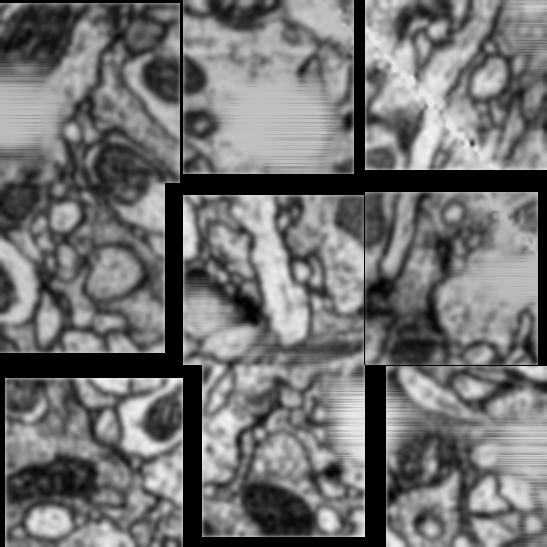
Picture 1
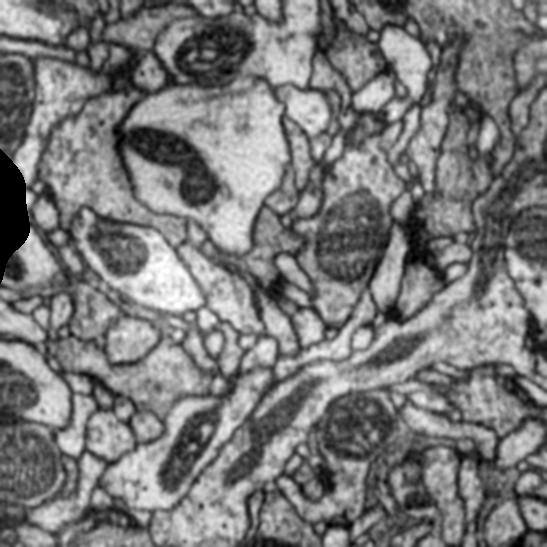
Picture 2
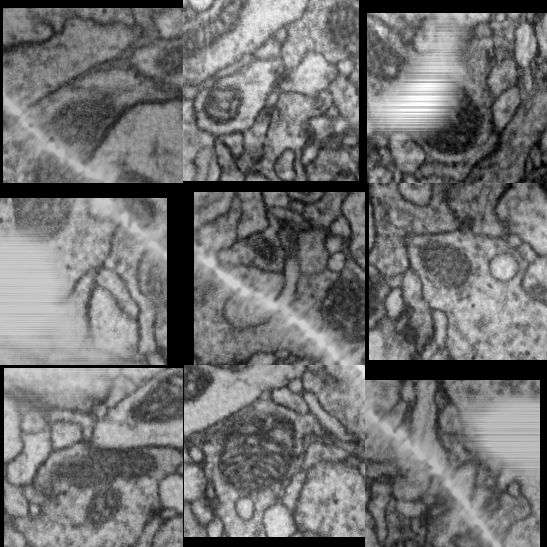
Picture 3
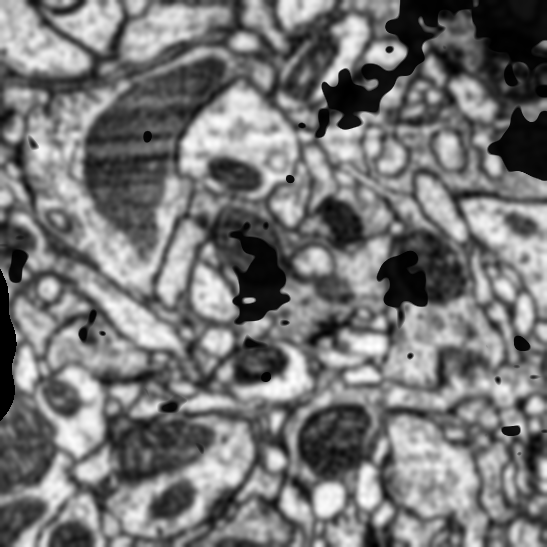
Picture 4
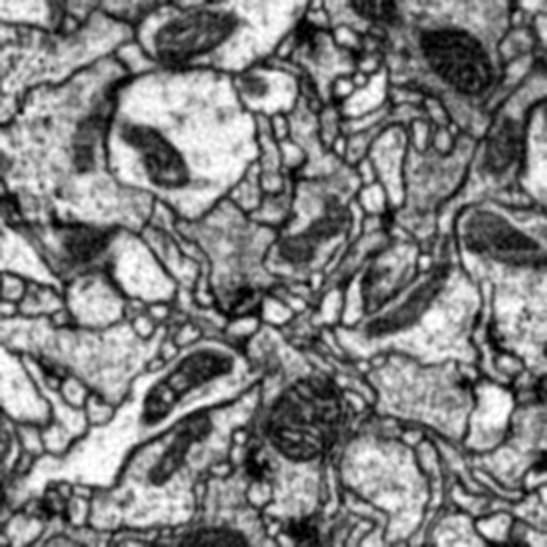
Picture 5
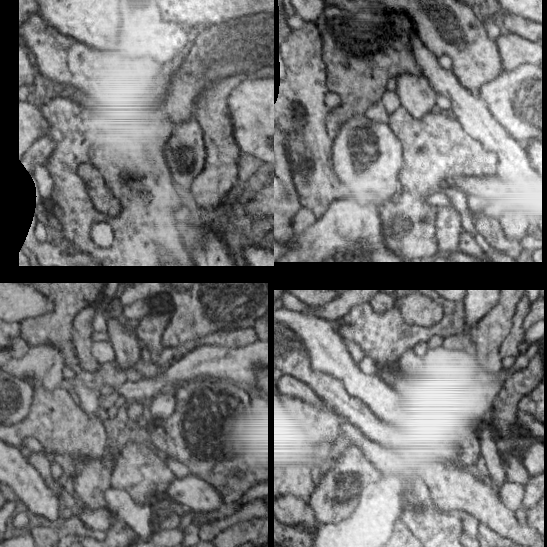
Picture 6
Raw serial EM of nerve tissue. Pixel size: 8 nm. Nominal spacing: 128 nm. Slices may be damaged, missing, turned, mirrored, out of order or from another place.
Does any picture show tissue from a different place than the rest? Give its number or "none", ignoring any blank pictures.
none

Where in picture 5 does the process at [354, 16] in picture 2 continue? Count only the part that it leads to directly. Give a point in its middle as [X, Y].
[319, 18]

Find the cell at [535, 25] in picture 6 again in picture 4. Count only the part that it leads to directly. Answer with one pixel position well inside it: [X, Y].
[255, 325]

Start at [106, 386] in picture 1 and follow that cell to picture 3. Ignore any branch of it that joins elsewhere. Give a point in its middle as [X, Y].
[37, 448]

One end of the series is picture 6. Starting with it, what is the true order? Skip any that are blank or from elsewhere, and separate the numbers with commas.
6, 4, 3, 5, 2, 1

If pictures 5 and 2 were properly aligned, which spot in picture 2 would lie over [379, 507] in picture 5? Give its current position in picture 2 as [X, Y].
[434, 513]

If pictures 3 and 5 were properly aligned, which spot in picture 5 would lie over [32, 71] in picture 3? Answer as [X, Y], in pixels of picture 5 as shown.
[57, 57]

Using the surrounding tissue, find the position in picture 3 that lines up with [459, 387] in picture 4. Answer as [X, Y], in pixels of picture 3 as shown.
[370, 445]

